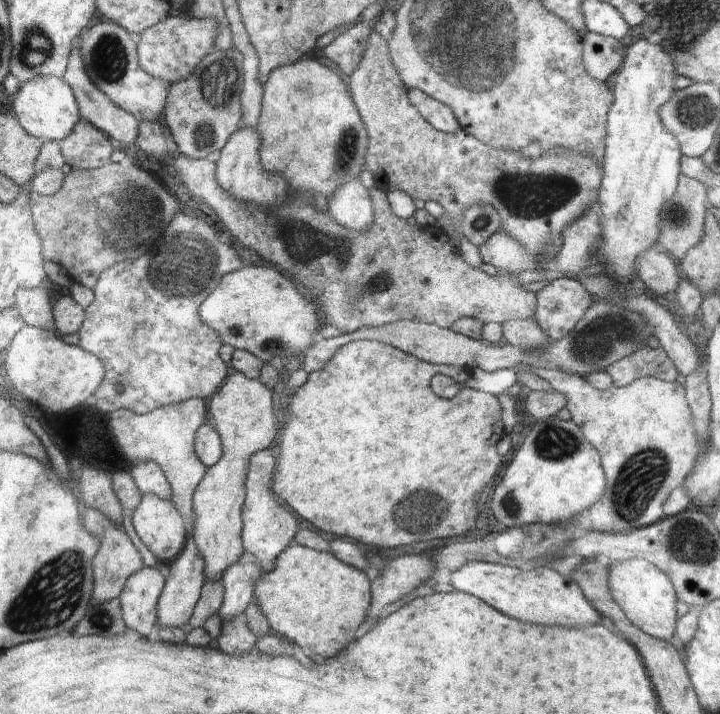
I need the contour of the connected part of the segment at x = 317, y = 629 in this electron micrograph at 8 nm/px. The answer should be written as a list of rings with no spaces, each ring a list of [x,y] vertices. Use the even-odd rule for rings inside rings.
[[[296,543],[280,554],[275,562],[275,569],[261,572],[259,578],[253,582],[253,599],[256,600],[260,613],[264,614],[273,633],[302,648],[313,660],[316,656],[328,660],[332,656],[340,655],[342,650],[348,652],[352,649],[356,631],[366,622],[371,603],[370,582],[365,573],[342,562],[330,552],[312,550]]]

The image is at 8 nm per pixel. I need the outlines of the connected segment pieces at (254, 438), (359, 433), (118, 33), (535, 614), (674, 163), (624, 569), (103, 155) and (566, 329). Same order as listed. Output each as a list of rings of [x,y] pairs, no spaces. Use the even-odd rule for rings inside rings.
[[[235,371],[228,376],[224,387],[214,397],[208,400],[211,407],[213,424],[221,437],[223,454],[221,460],[207,470],[207,474],[194,495],[195,530],[192,530],[192,541],[203,559],[203,570],[207,580],[217,582],[222,580],[226,570],[234,565],[243,554],[243,512],[246,502],[246,481],[250,473],[251,458],[260,451],[270,448],[276,436],[276,422],[274,422],[274,406],[272,406],[272,392],[258,379],[250,379],[242,372]]]
[[[353,341],[343,345],[330,358],[328,366],[310,373],[308,380],[297,390],[294,390],[290,399],[285,402],[284,412],[285,416],[290,414],[288,416],[290,422],[288,424],[283,422],[282,434],[277,446],[280,457],[278,469],[276,470],[276,495],[279,496],[280,501],[284,502],[295,514],[298,514],[300,519],[307,520],[322,532],[348,536],[368,547],[408,546],[408,544],[414,544],[414,542],[420,542],[420,540],[464,535],[464,532],[472,531],[475,528],[476,516],[478,516],[476,500],[482,496],[484,488],[492,482],[492,478],[494,478],[494,474],[500,466],[500,456],[496,452],[496,444],[504,434],[502,422],[500,422],[500,404],[498,404],[498,398],[472,388],[464,388],[452,400],[438,398],[430,390],[430,380],[432,380],[432,376],[437,374],[449,376],[459,383],[465,382],[470,375],[466,369],[434,365],[377,341]]]
[[[104,19],[88,29],[81,37],[81,50],[91,80],[108,94],[108,98],[125,112],[132,114],[139,123],[156,121],[167,102],[168,82],[148,75],[140,67],[137,40],[117,23]]]
[[[469,561],[458,571],[452,572],[450,584],[456,589],[475,598],[496,606],[496,610],[504,610],[504,614],[512,618],[520,618],[522,622],[532,624],[560,624],[560,626],[588,626],[596,622],[606,623],[599,612],[594,610],[590,600],[574,580],[562,578],[551,567],[534,568],[528,571],[515,567]]]
[[[640,38],[626,48],[621,70],[612,78],[615,103],[608,117],[605,154],[601,162],[605,174],[599,190],[598,208],[601,213],[603,242],[596,262],[610,268],[611,277],[620,286],[637,278],[635,259],[651,247],[659,248],[659,222],[663,206],[678,189],[680,178],[680,142],[665,127],[660,110],[678,92],[674,88],[677,62],[661,44]]]
[[[640,558],[610,564],[610,590],[616,603],[625,612],[627,618],[639,630],[659,640],[670,640],[677,628],[678,610],[676,594],[668,576],[653,566],[652,562]]]
[[[85,119],[76,128],[75,134],[62,143],[63,154],[69,169],[103,169],[114,152],[108,136]]]
[[[558,278],[536,294],[535,322],[552,341],[565,338],[592,304],[592,296],[576,279]]]

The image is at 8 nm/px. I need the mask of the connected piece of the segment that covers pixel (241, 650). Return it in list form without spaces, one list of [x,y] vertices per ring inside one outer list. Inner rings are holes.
[[[243,613],[230,619],[222,619],[222,632],[213,644],[222,653],[240,656],[256,650],[258,639],[248,629]]]

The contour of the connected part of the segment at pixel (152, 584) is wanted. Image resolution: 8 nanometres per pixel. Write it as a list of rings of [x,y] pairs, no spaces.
[[[145,566],[132,582],[128,582],[128,594],[118,598],[127,629],[148,641],[160,640],[158,603],[162,588],[165,588],[164,576],[156,568]]]

